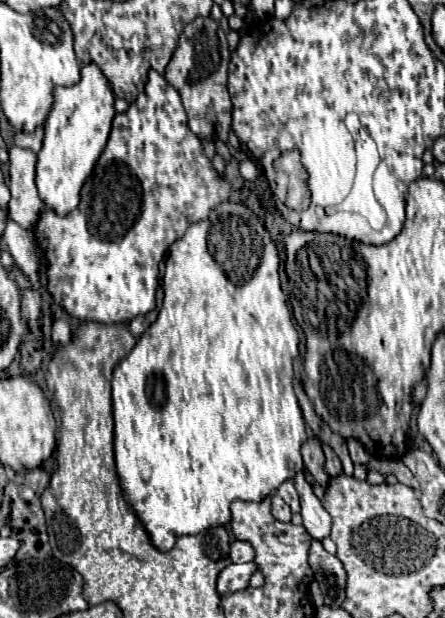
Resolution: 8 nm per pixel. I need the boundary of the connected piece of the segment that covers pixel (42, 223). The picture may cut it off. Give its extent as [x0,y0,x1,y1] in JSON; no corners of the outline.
[35,72,229,324]

